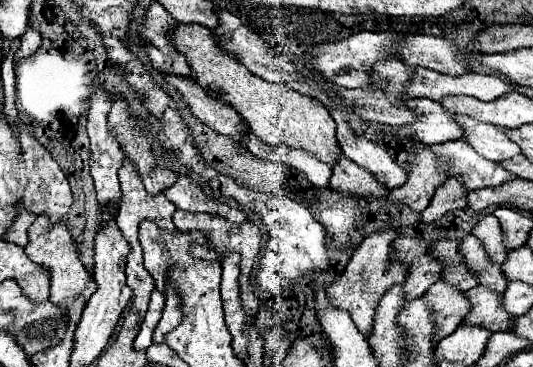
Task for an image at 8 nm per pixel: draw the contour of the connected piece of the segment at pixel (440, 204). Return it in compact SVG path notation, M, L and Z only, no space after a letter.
M448 178L444 184L440 184L430 200L430 206L422 212L420 220L424 224L432 224L440 220L448 210L466 208L466 192L462 184L456 178Z

